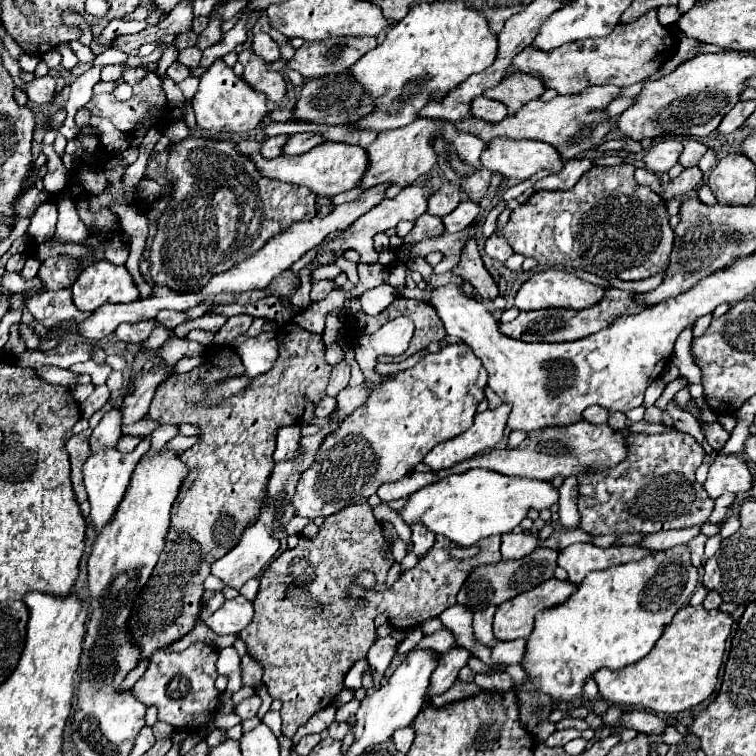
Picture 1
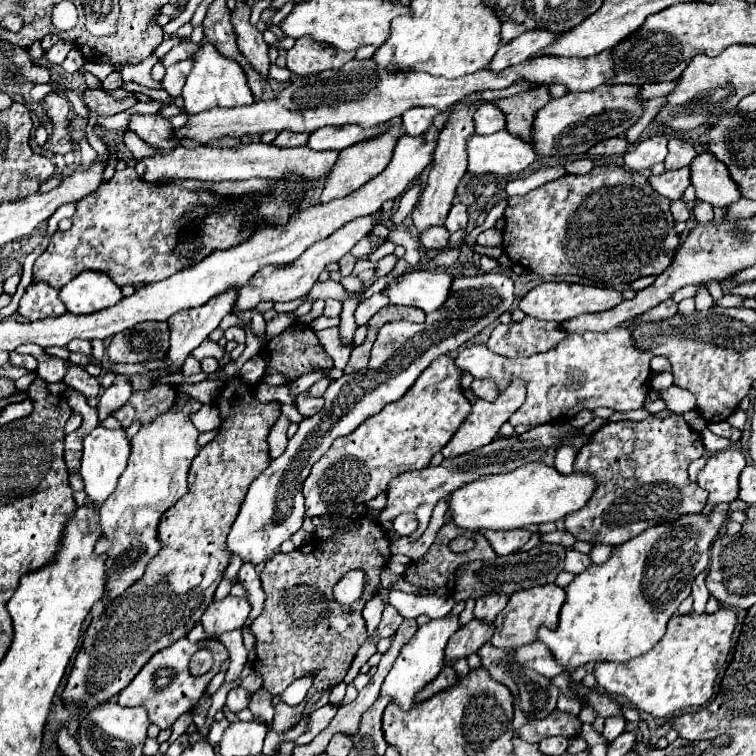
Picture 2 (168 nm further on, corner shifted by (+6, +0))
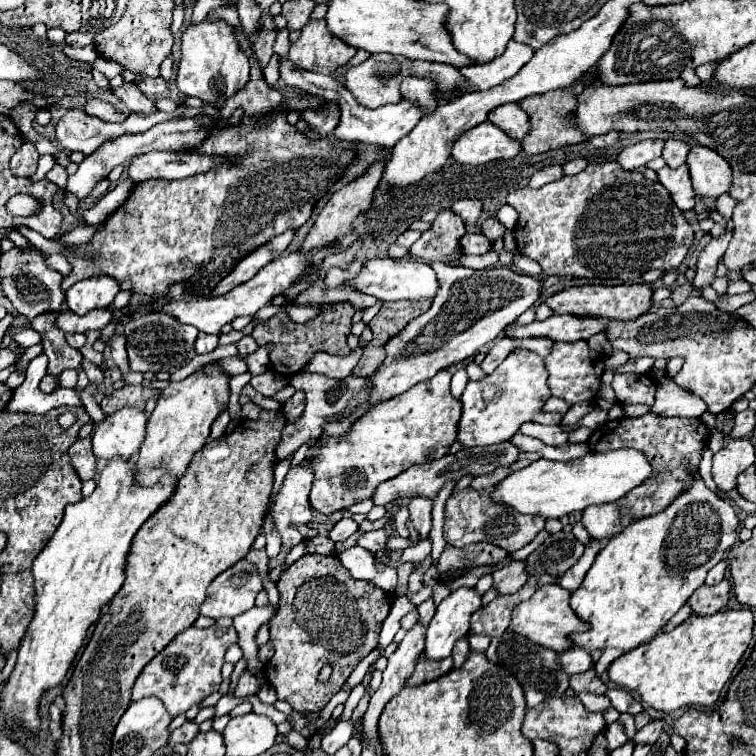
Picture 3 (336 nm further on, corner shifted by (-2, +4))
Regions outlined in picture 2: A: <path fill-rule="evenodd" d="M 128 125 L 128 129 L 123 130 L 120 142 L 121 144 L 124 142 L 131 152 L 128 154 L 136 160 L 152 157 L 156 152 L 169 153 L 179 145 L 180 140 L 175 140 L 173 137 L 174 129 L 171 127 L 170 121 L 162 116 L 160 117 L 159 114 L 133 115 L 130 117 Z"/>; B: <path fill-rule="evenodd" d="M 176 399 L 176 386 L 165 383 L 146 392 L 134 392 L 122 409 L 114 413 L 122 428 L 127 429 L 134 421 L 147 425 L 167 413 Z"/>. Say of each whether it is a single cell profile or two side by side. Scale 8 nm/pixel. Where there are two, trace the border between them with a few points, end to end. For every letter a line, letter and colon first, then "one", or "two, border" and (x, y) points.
A: two, border (127, 129), (132, 130), (148, 142), (156, 151)
B: one

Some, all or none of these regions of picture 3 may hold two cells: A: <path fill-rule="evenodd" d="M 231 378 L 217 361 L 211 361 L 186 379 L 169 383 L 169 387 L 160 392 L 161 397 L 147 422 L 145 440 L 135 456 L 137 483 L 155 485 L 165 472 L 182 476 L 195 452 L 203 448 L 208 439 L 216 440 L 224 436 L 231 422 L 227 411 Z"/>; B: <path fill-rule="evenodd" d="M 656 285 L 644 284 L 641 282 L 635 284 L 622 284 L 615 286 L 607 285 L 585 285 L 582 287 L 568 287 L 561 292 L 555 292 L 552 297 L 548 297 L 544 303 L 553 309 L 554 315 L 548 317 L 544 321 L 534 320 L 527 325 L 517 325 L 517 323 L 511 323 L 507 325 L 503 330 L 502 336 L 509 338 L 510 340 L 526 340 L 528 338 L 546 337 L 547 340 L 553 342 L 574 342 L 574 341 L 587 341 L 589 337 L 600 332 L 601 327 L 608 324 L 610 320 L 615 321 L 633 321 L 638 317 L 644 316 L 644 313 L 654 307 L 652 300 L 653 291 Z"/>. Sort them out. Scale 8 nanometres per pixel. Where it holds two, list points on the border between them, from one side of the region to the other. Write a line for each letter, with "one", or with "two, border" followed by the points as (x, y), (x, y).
A: two, border (226, 411), (211, 424), (209, 438)
B: two, border (555, 313), (568, 313), (581, 317), (597, 316), (603, 317), (608, 321)

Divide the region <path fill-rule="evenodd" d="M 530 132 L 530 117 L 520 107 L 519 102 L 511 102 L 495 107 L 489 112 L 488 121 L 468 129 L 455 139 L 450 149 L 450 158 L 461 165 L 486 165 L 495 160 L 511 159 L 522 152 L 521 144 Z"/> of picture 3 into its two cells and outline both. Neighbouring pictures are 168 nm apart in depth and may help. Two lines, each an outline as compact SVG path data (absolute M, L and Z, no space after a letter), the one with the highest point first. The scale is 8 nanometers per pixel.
M511 102L495 107L489 112L488 121L522 144L530 132L530 117L520 107L519 102Z
M484 121L455 139L450 158L461 165L486 165L495 160L511 159L522 152L521 144L502 129Z

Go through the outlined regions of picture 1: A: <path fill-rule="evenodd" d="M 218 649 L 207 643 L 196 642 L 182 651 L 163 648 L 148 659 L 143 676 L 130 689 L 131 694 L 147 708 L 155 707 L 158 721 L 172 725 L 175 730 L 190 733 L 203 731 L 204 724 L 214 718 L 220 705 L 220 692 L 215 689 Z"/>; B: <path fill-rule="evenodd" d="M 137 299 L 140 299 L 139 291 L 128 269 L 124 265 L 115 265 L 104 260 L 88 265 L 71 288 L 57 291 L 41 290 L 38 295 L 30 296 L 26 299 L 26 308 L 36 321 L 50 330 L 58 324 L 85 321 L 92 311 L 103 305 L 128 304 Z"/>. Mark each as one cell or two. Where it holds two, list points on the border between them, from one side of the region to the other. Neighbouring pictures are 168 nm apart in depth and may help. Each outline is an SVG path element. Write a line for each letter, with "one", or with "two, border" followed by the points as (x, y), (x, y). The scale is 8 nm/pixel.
A: one
B: two, border (71, 288), (72, 302), (80, 310), (89, 313)

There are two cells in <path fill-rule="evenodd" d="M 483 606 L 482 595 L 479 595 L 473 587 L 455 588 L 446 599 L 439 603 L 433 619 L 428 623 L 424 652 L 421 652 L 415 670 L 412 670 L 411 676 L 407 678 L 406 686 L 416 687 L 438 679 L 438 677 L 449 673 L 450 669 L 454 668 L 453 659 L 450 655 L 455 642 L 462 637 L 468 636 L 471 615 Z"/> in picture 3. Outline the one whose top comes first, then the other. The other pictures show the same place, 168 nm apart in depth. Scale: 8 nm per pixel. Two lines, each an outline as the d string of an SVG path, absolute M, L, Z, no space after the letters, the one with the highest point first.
M458 587L443 599L428 623L424 656L432 661L450 657L455 642L468 636L470 618L484 606L473 587Z
M421 652L419 660L415 665L415 670L412 670L411 676L407 678L406 686L416 687L428 681L432 681L449 673L450 669L454 668L453 659L446 657L440 661L432 661L426 659L424 652Z

